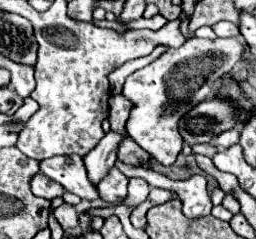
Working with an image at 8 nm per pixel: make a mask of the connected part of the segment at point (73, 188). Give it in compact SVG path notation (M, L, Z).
M54 156L48 160L42 160L40 172L46 174L50 180L56 180L66 190L78 194L86 200L98 200L98 190L88 178L84 158L82 156Z

